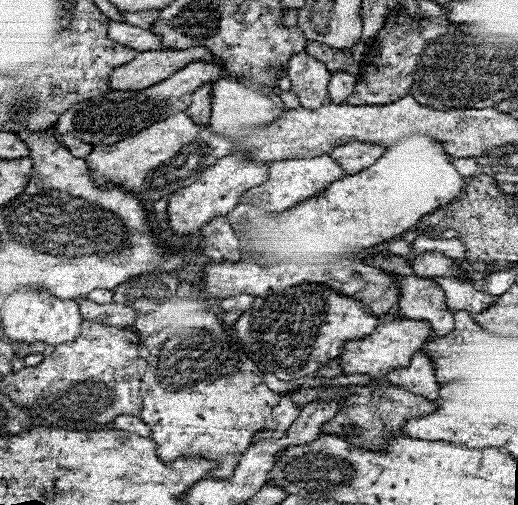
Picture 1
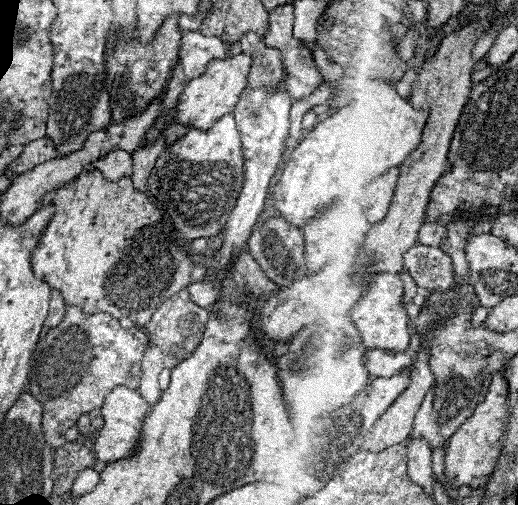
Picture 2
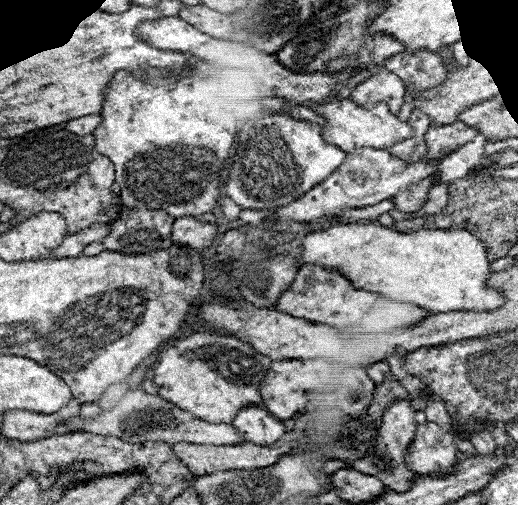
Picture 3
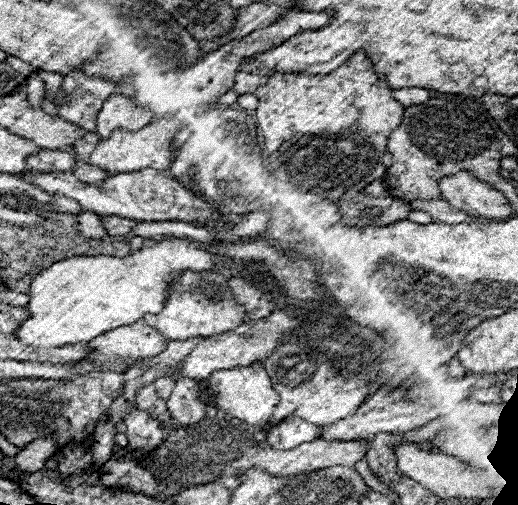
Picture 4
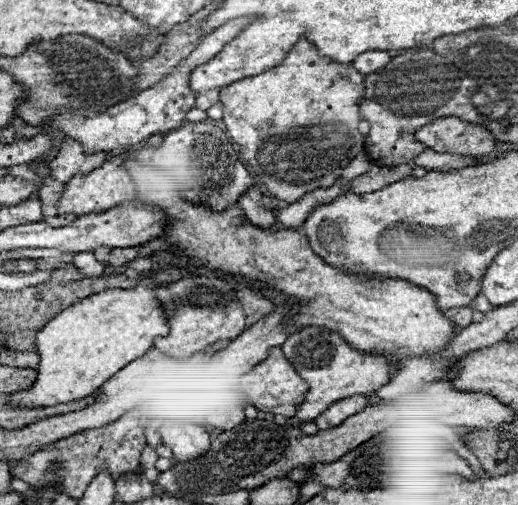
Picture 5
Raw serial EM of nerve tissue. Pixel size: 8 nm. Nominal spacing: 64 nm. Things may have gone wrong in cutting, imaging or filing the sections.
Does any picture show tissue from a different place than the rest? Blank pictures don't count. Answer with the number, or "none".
none

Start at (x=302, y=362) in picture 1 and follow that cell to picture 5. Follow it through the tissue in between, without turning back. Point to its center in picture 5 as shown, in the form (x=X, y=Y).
(x=199, y=155)

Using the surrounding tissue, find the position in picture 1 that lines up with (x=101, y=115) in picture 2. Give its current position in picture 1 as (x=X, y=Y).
(x=329, y=445)

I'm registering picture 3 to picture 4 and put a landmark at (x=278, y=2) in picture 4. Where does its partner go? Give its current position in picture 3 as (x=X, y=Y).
(x=201, y=13)

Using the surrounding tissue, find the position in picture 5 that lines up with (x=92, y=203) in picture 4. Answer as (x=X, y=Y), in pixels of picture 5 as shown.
(x=78, y=247)

